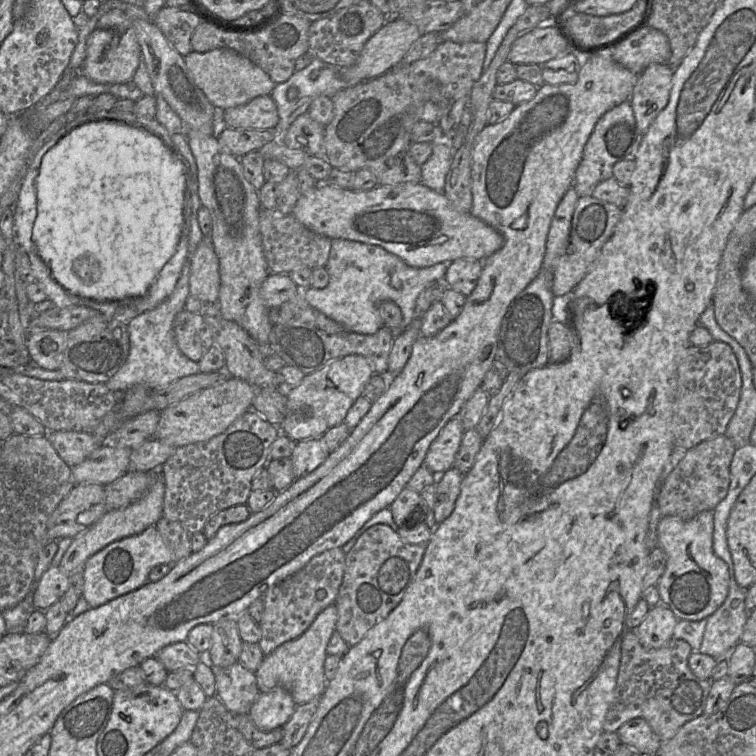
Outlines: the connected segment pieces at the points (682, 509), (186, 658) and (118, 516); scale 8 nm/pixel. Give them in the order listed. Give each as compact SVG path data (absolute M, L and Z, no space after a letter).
M723 434L687 450L684 458L660 481L655 505L658 506L662 518L676 516L681 519L692 519L702 511L713 511L728 492L730 465L735 449L733 442Z
M186 641L169 644L153 657L160 660L168 672L179 669L193 669L200 661L205 662L208 667L212 668L213 666L209 658L209 651L205 656L202 656Z
M161 470L156 471L156 479L139 500L124 508L111 509L96 523L79 533L72 540L71 545L64 553L59 567L70 574L77 568L84 567L85 562L108 544L143 532L149 526L155 525L163 517L165 484Z

